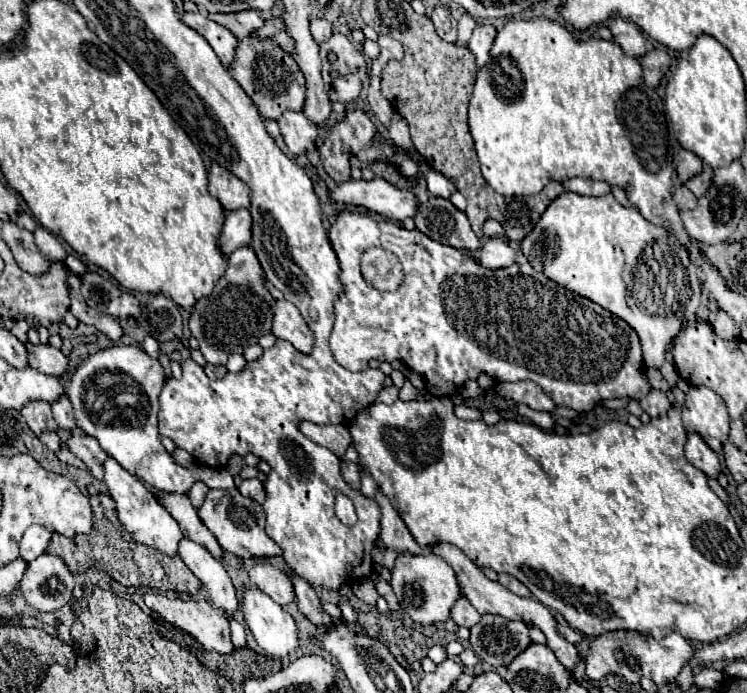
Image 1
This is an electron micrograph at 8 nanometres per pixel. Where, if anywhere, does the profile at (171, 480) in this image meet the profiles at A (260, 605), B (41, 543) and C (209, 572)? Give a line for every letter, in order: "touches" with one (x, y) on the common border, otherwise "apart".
A: apart
B: apart
C: apart

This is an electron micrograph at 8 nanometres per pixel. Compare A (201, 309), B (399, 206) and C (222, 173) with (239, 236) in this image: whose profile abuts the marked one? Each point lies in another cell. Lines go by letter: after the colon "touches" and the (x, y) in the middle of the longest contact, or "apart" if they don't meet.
A: touches (238, 247)
B: apart
C: touches (237, 209)

